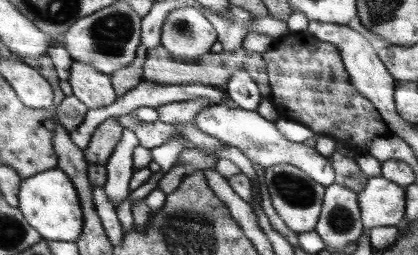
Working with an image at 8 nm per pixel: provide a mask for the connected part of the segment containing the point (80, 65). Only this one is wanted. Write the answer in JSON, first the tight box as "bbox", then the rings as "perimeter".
{"bbox":[68,62,119,109],"perimeter":[[[72,62],[68,83],[73,96],[85,103],[88,109],[103,108],[119,99],[111,78],[84,62]]]}

